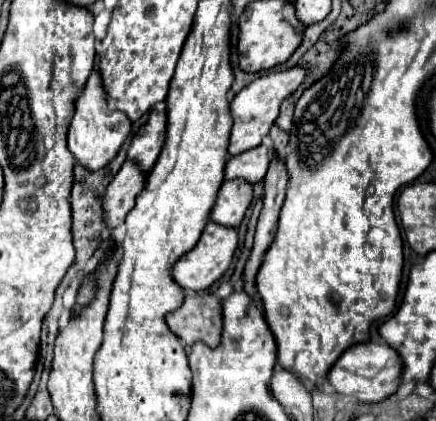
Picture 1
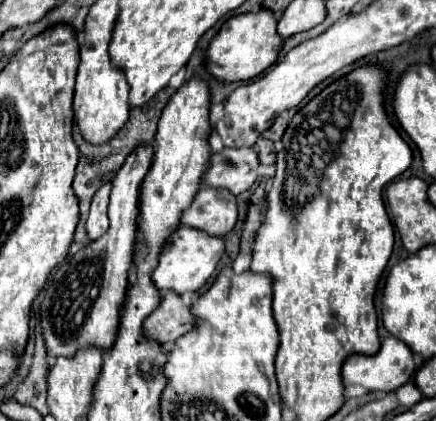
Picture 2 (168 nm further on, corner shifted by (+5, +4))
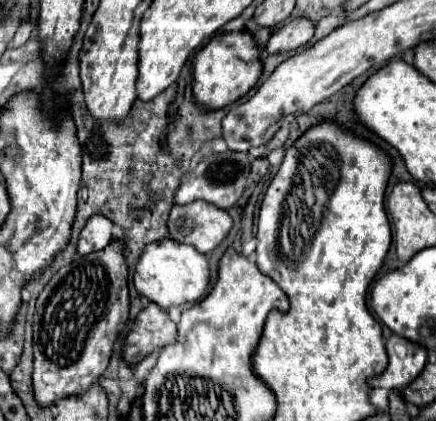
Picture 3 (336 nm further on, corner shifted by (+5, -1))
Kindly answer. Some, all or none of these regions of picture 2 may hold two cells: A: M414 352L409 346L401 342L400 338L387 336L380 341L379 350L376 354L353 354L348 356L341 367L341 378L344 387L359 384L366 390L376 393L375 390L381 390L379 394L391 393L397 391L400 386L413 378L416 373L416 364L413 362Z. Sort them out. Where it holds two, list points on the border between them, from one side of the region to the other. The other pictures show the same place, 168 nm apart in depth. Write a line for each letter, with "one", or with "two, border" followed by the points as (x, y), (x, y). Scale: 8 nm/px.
A: one

